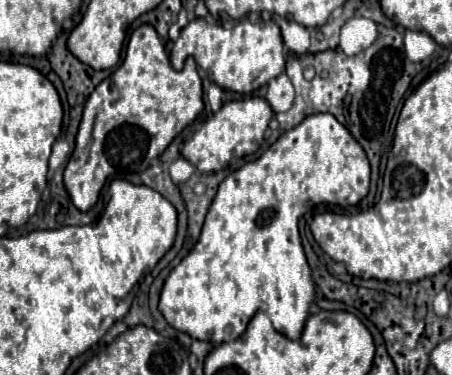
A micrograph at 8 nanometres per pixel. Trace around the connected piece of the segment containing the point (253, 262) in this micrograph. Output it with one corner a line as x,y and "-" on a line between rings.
330,113
308,115
300,125
282,133
258,159
244,163
218,185
198,243
164,281
162,303
158,303
164,319
194,339
218,345
238,339
252,315
264,311
272,319
276,331
290,339
300,339
310,303
314,301
314,283
300,243
298,221
306,207
314,203
356,205
366,197
368,185
370,163
352,133

